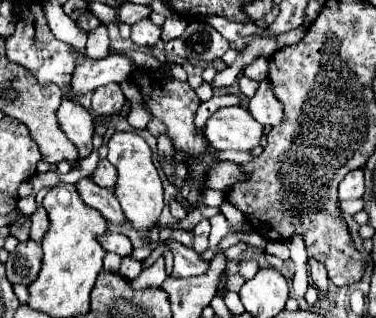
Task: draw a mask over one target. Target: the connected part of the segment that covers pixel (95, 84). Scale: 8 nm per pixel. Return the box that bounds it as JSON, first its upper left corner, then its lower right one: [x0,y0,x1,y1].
[71,49,135,99]

